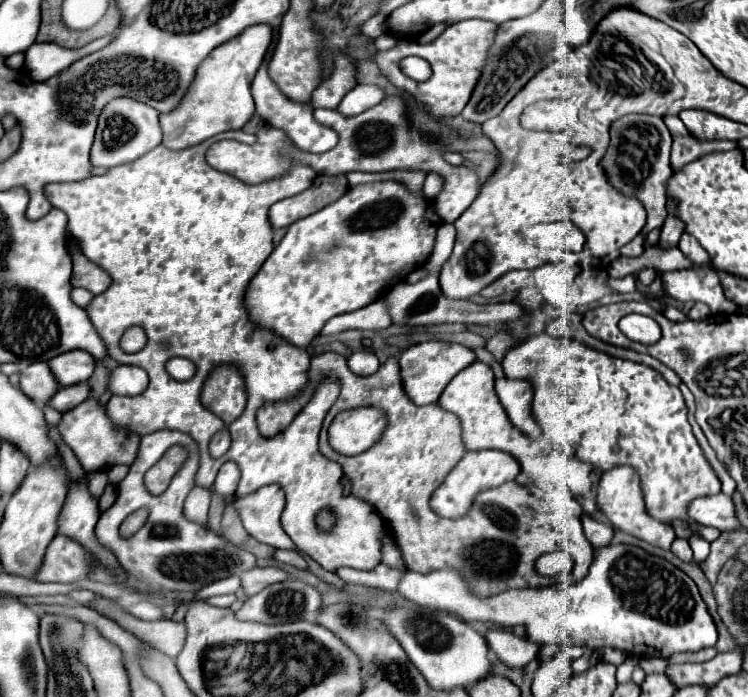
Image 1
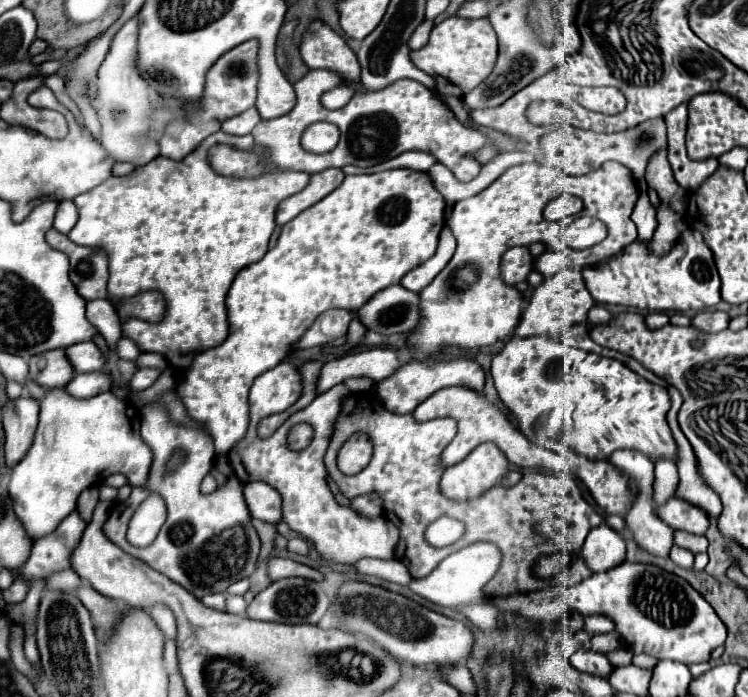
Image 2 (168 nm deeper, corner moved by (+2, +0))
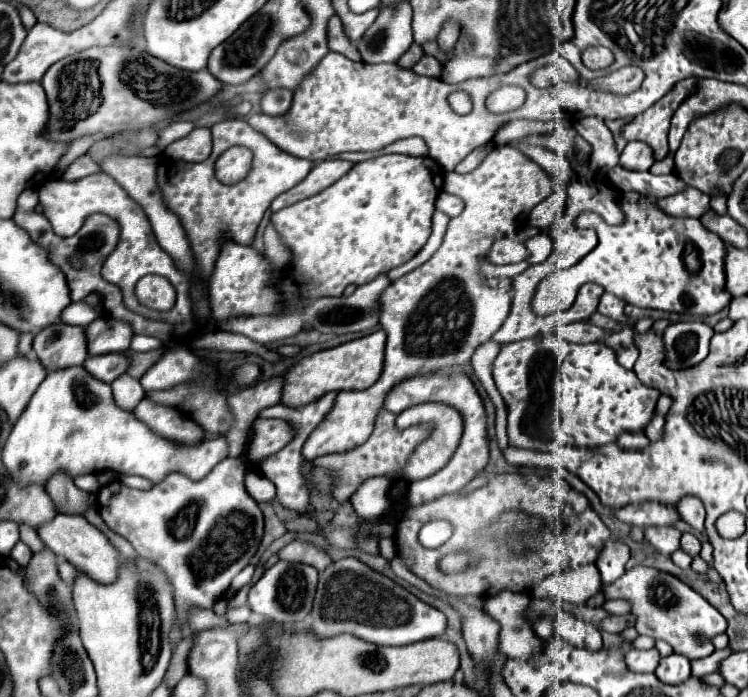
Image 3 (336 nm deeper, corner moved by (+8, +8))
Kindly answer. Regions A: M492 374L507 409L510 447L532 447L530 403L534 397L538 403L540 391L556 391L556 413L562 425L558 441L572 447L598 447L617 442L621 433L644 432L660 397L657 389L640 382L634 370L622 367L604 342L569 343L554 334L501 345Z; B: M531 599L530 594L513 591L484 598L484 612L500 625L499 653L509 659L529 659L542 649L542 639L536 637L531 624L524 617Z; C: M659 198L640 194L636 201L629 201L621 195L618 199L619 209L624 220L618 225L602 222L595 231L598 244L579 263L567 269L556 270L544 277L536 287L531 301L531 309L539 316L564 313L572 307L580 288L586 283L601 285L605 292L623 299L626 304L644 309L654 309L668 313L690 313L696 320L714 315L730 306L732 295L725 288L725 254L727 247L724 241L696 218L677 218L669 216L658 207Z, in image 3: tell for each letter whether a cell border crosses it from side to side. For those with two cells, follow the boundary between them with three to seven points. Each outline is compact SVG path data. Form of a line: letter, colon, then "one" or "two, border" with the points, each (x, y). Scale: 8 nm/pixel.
A: one
B: one
C: one

